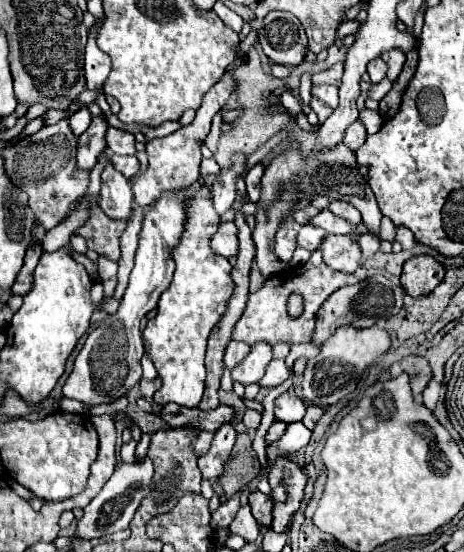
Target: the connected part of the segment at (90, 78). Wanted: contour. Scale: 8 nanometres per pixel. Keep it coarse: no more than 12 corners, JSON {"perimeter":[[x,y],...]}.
{"perimeter":[[95,20],[89,30],[85,78],[87,88],[103,90],[111,70],[111,58],[95,44],[103,26]]}

